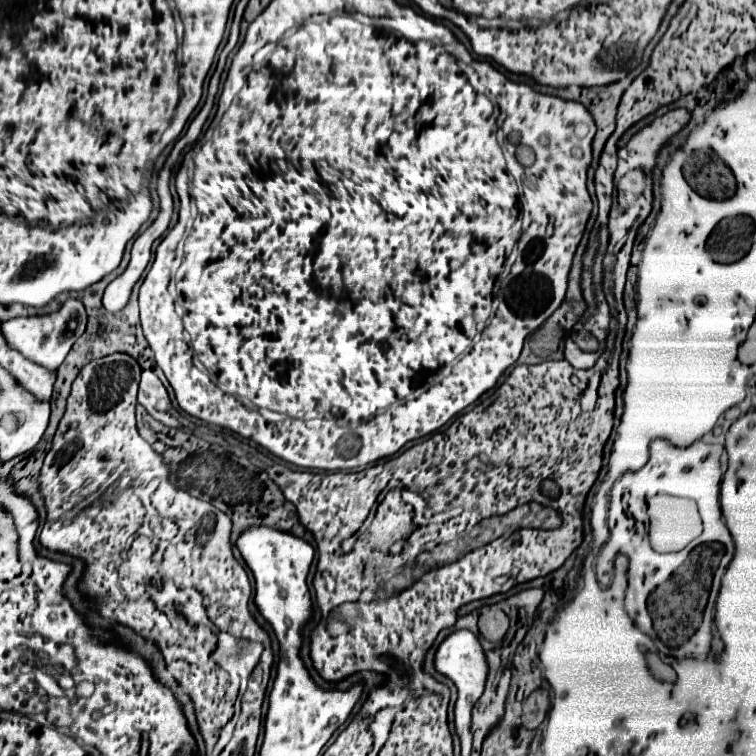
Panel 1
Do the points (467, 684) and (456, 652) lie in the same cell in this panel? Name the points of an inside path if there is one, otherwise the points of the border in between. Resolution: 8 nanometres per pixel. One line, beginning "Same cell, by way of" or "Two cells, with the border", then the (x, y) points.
Same cell, by way of (465, 667)

